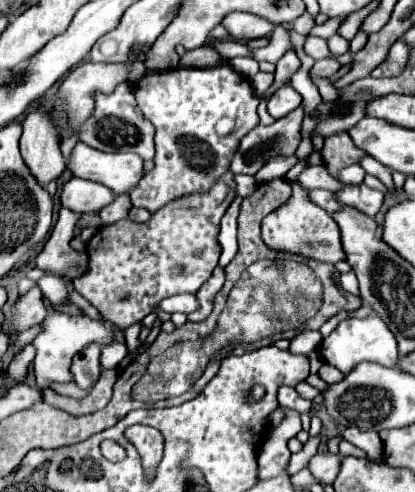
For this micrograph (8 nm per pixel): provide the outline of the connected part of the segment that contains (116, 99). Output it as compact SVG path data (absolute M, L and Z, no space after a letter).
M129 82L119 84L119 88L115 88L113 94L107 94L107 96L99 94L95 102L97 102L95 114L87 120L87 124L83 126L83 132L79 134L81 142L85 142L87 146L101 150L101 152L135 152L143 160L153 160L153 156L155 156L153 136L151 134L143 136L143 132L155 132L155 126L139 112L135 94L133 94Z

